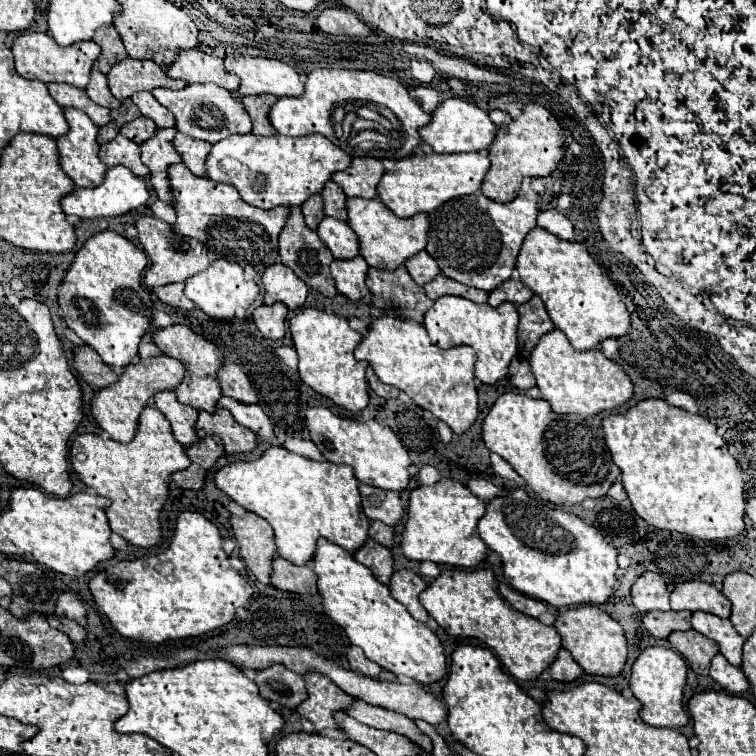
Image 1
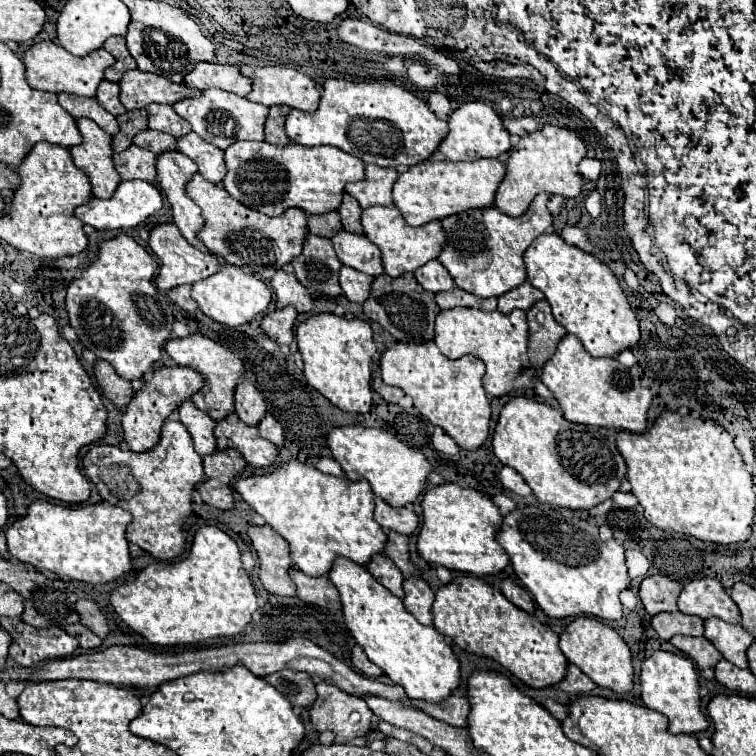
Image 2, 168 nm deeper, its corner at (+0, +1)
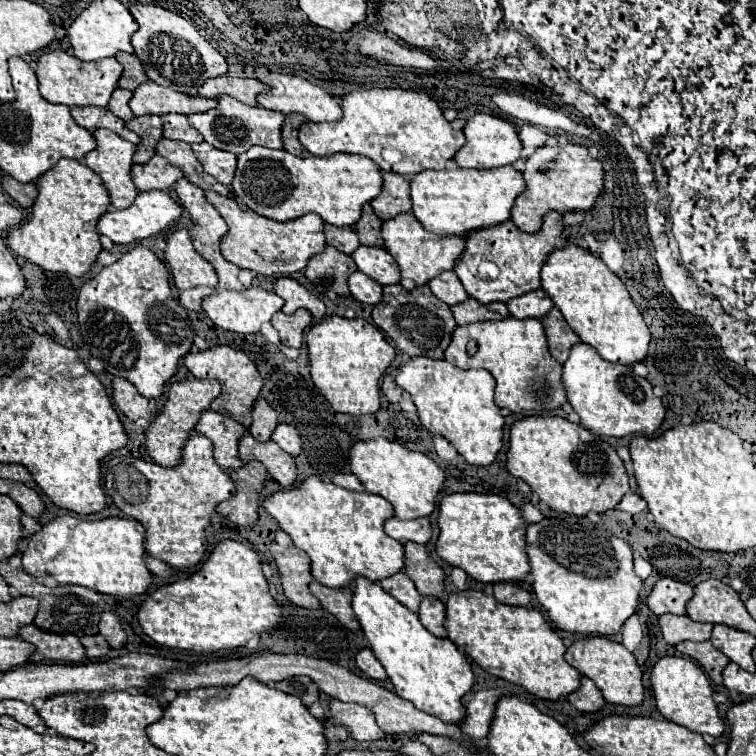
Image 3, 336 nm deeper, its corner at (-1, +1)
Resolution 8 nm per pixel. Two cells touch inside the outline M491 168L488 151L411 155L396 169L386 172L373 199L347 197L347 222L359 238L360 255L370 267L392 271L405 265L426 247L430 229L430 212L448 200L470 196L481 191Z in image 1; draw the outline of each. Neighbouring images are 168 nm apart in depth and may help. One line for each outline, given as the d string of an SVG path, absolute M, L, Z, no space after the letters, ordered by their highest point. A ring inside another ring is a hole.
M488 151L411 155L401 160L396 169L386 172L378 185L378 199L402 219L409 219L419 213L433 212L448 200L470 196L481 191L487 172L491 168Z
M347 197L346 204L347 222L359 238L360 255L370 267L387 271L396 270L426 247L430 229L428 213L419 213L412 218L402 219L395 216L378 197L373 199Z

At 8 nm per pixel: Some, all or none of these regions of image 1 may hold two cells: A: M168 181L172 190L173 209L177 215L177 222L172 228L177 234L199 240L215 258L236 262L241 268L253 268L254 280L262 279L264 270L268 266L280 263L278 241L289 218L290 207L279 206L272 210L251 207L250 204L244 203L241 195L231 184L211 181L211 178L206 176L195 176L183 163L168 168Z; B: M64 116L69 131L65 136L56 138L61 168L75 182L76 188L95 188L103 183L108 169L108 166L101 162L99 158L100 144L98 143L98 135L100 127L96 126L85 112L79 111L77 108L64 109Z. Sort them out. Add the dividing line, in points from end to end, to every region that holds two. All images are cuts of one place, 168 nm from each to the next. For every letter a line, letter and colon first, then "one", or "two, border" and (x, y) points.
A: one
B: one

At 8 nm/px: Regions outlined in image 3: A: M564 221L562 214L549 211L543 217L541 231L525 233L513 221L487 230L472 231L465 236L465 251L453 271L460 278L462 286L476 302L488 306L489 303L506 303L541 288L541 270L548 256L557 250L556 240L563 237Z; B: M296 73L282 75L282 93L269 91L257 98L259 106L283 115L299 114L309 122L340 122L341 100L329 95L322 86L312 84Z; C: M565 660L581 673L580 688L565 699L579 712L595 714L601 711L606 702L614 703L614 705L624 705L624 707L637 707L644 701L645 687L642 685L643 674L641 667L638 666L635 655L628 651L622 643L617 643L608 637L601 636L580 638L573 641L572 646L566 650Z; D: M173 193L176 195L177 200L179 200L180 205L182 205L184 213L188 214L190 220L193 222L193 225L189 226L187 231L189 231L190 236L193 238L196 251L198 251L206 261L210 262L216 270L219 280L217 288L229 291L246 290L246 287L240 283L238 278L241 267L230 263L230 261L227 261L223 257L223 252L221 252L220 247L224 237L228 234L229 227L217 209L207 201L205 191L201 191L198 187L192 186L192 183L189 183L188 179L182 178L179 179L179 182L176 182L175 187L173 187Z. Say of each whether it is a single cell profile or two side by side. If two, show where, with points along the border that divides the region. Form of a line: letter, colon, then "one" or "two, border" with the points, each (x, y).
A: one
B: one
C: two, border (581, 676), (586, 676), (606, 701)
D: one

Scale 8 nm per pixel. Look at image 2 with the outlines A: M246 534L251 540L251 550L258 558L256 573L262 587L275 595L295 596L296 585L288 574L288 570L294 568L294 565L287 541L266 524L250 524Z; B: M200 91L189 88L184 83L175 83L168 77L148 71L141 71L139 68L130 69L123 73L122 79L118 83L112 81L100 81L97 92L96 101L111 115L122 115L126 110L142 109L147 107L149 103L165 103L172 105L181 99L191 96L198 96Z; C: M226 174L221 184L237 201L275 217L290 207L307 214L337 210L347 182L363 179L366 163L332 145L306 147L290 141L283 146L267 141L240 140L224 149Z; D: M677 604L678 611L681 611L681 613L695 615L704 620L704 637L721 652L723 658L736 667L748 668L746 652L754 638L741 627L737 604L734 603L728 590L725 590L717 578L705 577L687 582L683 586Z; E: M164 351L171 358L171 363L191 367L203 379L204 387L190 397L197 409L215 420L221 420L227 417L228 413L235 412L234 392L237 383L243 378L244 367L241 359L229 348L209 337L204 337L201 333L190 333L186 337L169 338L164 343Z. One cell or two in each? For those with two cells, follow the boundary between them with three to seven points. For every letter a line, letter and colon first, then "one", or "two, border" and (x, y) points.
A: one
B: two, border (118, 83), (119, 99), (126, 109)
C: one
D: two, border (704, 620), (710, 616), (717, 616), (727, 622), (739, 624)
E: one

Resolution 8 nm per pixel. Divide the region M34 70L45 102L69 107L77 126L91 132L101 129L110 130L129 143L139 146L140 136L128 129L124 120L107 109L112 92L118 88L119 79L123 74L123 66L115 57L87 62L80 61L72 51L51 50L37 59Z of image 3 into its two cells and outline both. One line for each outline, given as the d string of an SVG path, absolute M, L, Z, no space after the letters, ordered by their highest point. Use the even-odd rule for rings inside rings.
M51 50L37 59L34 69L39 81L39 90L45 102L65 107L105 107L108 108L112 92L118 88L123 66L115 57L99 61L80 61L72 51Z
M70 107L70 112L77 126L85 130L94 132L95 130L110 130L113 134L126 139L129 143L139 146L140 136L125 125L125 121L120 119L105 107Z

